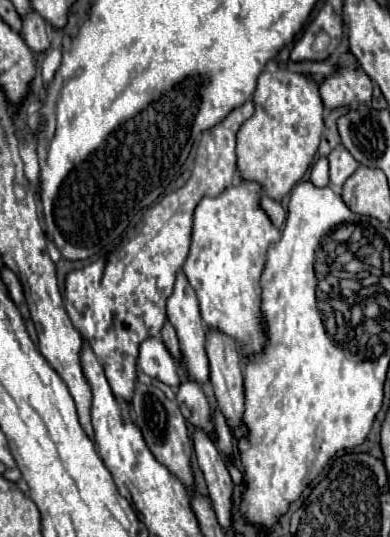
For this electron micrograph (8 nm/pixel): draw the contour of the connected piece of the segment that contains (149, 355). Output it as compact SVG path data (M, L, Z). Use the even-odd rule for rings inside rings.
M148 337L140 345L138 369L170 387L178 387L182 383L182 375L178 373L178 361L170 355L160 337Z

